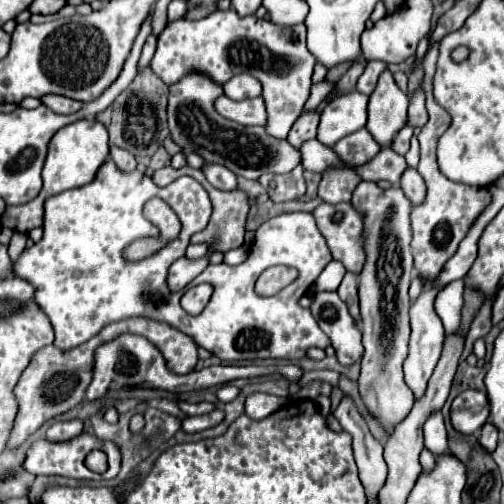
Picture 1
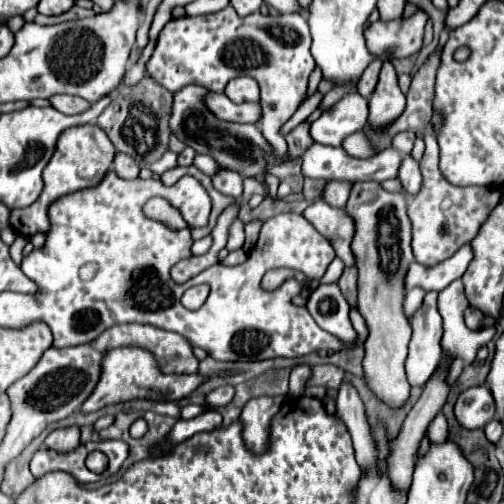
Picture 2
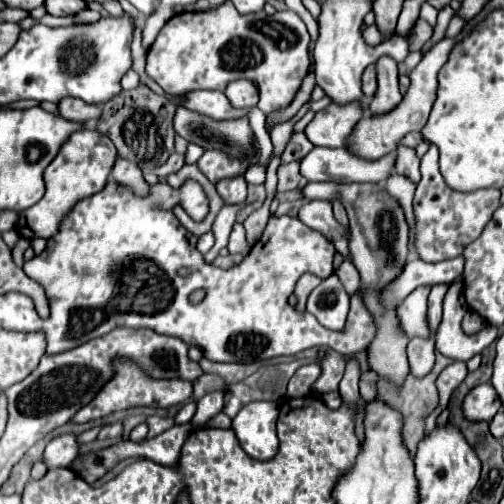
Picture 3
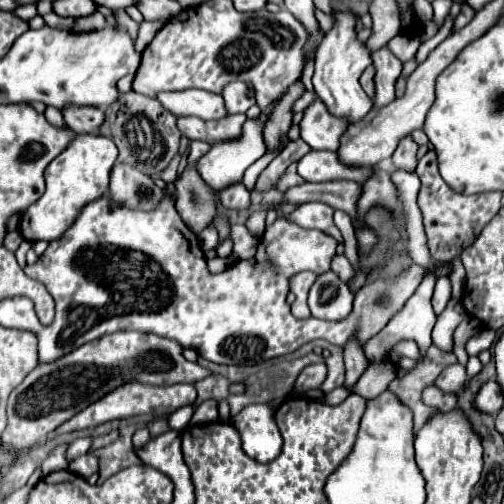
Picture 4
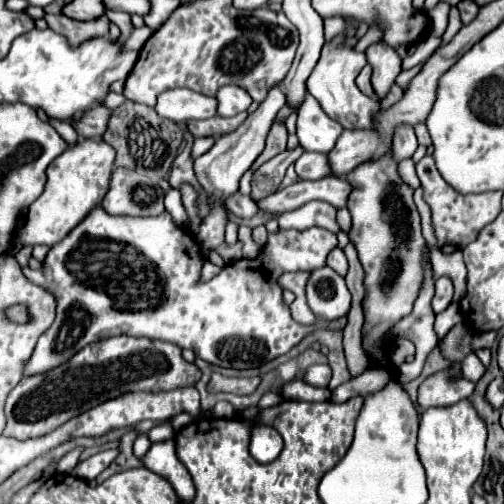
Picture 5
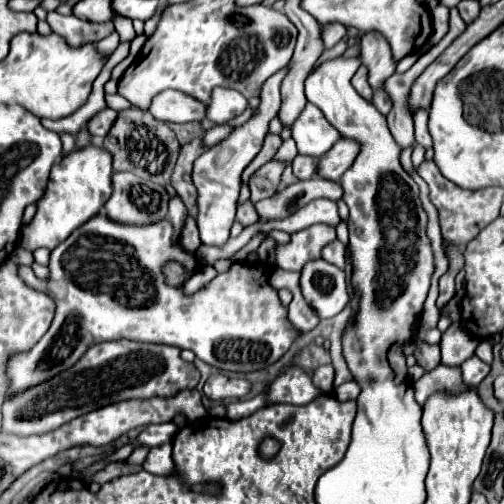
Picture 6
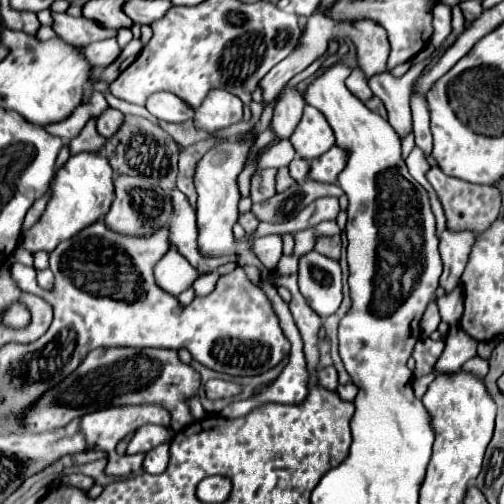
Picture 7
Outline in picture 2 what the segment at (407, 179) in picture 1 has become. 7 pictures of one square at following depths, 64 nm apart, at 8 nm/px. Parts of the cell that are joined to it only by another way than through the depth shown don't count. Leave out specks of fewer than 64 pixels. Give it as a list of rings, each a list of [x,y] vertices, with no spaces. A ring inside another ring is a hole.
[[[412,154],[404,156],[404,164],[400,164],[398,178],[402,180],[402,186],[408,194],[416,194],[422,186],[422,176],[420,176],[420,164],[418,160],[412,158]]]

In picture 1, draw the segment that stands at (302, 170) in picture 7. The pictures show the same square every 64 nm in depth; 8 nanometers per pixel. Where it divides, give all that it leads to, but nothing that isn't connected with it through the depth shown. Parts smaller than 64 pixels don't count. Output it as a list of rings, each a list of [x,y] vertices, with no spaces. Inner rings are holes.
[[[308,140],[300,148],[302,152],[302,166],[308,172],[324,174],[330,168],[350,168],[348,164],[340,162],[340,156],[336,156],[334,148],[320,144],[318,140]],[[382,148],[368,164],[360,164],[354,168],[354,172],[362,180],[370,180],[370,182],[388,180],[392,184],[398,184],[404,170],[406,170],[404,156],[396,154],[392,148]]]

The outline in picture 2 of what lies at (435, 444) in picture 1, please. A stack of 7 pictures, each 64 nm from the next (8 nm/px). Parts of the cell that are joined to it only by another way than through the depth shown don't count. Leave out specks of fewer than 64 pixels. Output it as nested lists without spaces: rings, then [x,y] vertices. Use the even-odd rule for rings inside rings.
[[[437,415],[430,422],[430,440],[432,442],[442,442],[448,436],[448,422],[444,415]]]

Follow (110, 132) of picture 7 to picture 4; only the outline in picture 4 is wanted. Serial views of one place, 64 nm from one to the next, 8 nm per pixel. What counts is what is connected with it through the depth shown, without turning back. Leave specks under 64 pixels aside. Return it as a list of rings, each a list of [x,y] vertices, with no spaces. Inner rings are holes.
[[[68,106],[64,108],[64,120],[76,134],[98,134],[100,124],[104,124],[104,110],[102,108],[80,108]]]

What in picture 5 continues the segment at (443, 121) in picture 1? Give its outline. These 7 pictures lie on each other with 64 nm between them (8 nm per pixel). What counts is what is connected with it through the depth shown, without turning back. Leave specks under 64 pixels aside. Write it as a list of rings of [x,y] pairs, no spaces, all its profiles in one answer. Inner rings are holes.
[[[424,156],[416,164],[416,172],[418,172],[418,178],[424,186],[424,200],[432,208],[432,224],[434,224],[434,230],[436,230],[438,248],[442,252],[450,254],[450,252],[462,250],[466,244],[476,240],[478,232],[500,214],[500,200],[502,200],[500,190],[482,192],[482,194],[460,194],[460,192],[452,190],[452,186],[446,184],[446,180],[440,176],[440,172],[434,166],[432,156]]]

